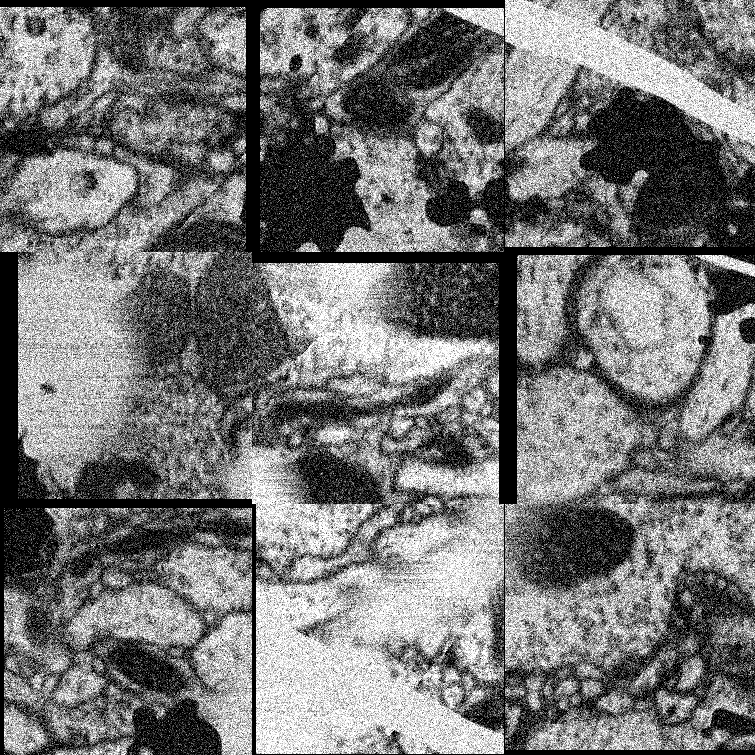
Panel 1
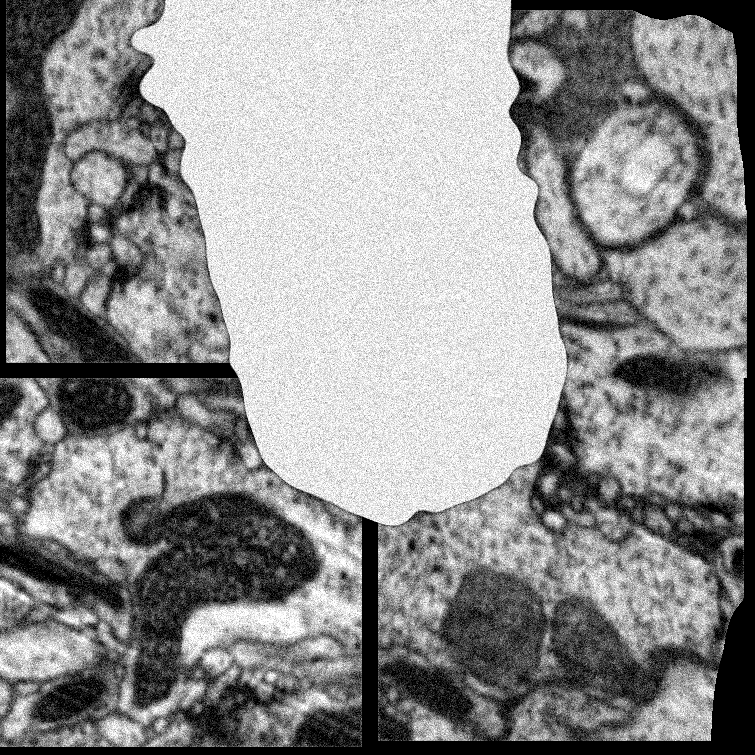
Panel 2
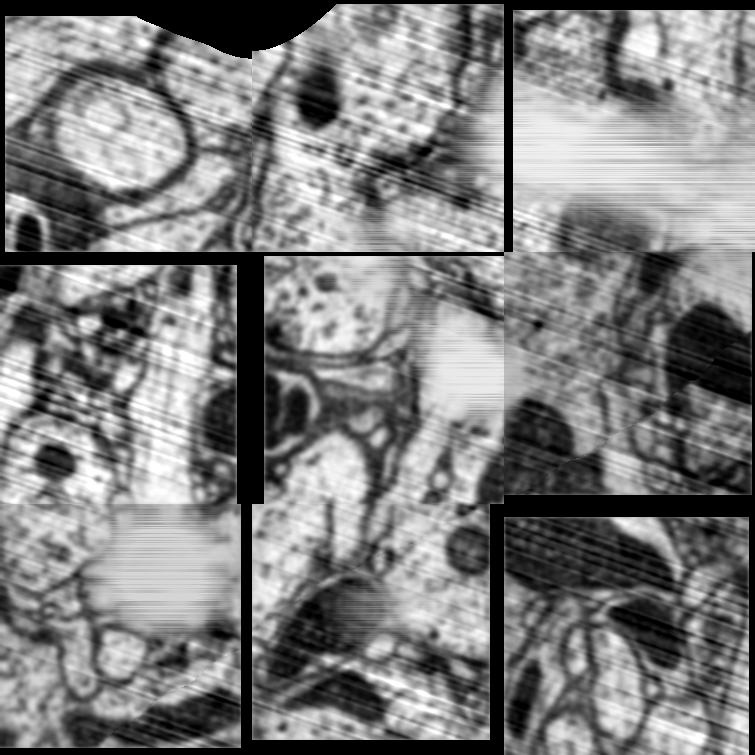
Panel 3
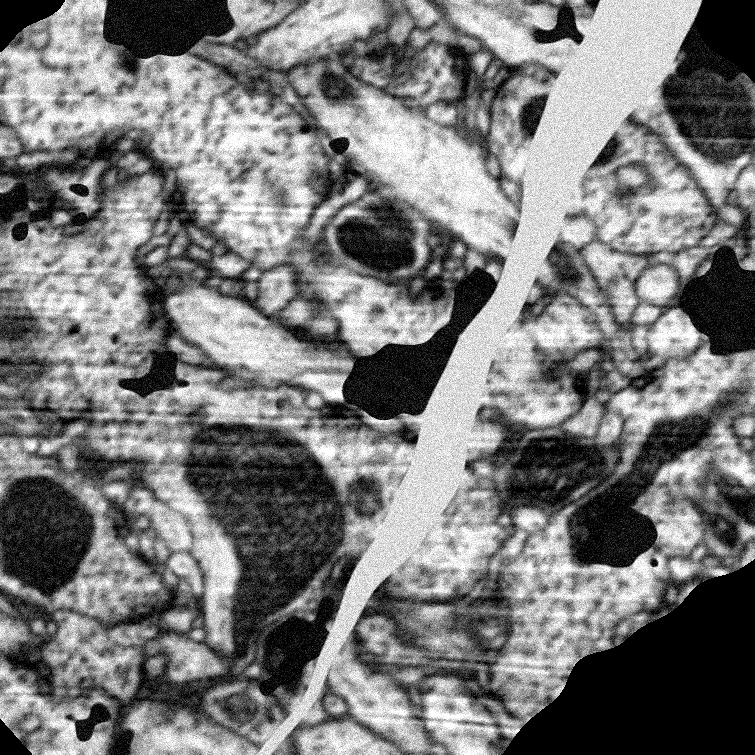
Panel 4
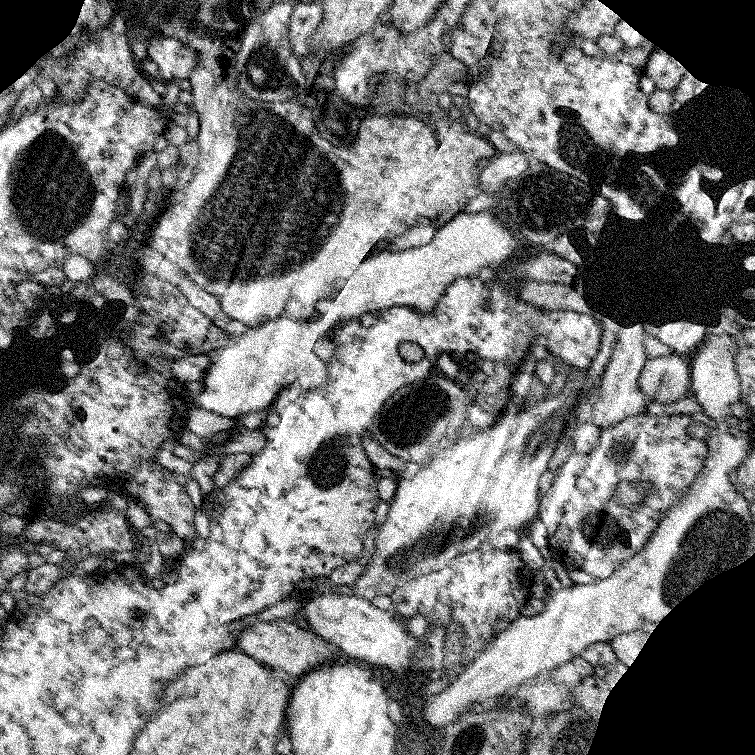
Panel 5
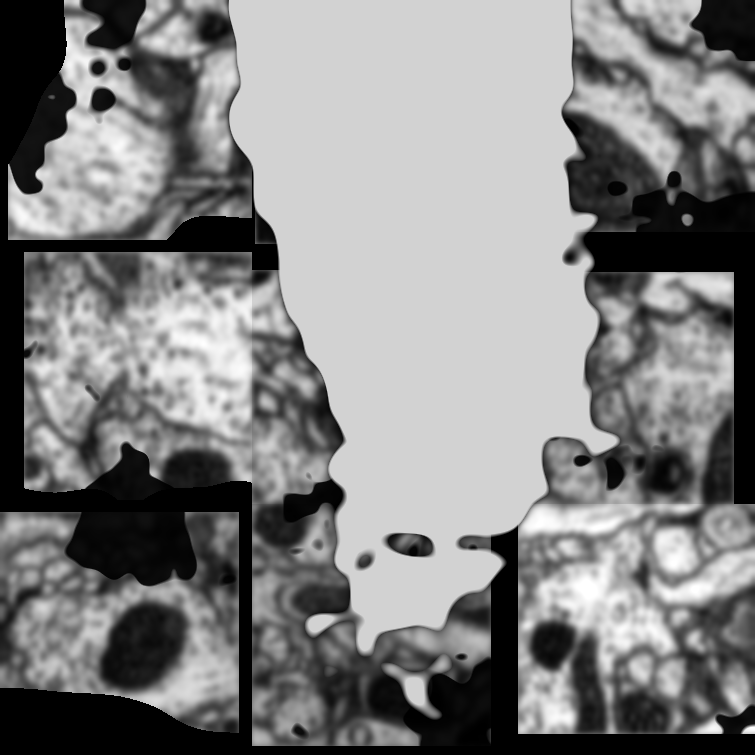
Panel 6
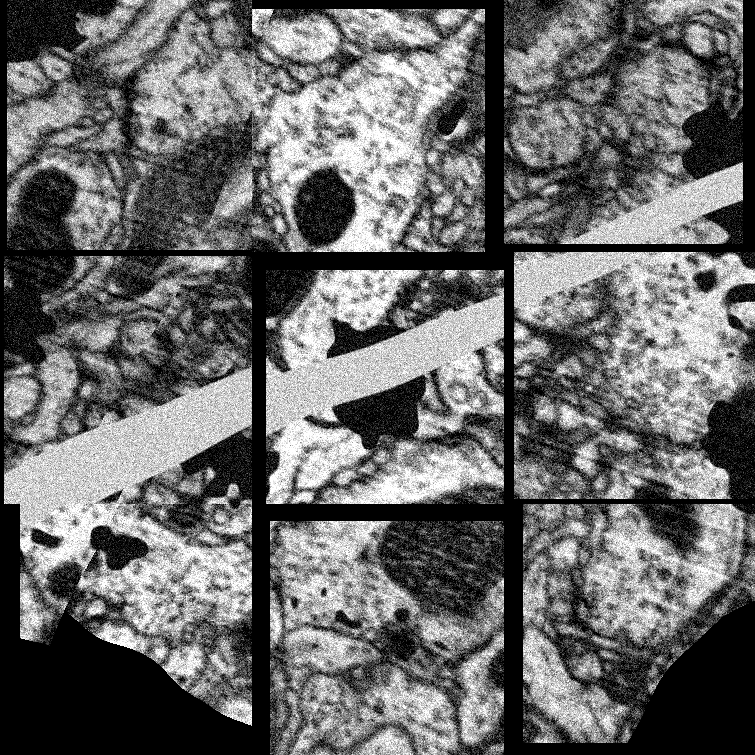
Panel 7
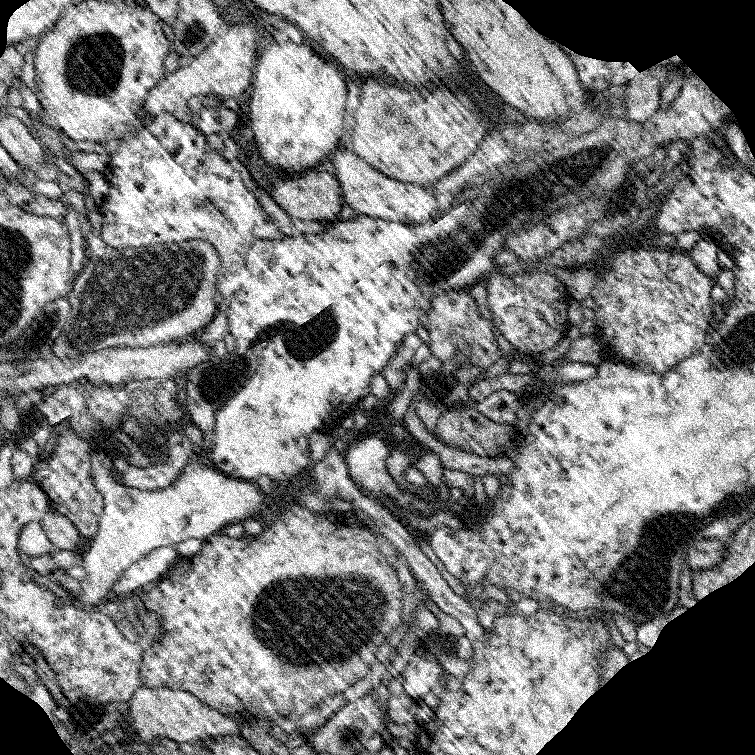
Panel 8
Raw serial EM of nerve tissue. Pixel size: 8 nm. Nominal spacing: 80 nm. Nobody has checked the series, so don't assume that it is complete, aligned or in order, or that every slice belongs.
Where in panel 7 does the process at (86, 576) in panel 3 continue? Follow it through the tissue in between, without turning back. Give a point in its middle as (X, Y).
(58, 369)

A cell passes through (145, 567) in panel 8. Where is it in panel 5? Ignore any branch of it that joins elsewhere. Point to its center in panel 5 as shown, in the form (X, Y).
(502, 168)

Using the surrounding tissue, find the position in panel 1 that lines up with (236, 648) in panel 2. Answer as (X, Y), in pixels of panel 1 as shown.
(456, 389)

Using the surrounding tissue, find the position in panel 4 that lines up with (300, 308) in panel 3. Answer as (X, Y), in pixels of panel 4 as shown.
(282, 173)

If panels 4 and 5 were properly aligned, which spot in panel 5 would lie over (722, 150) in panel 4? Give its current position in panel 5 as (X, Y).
(717, 523)

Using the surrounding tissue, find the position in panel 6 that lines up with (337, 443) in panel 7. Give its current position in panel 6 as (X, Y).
(604, 25)

